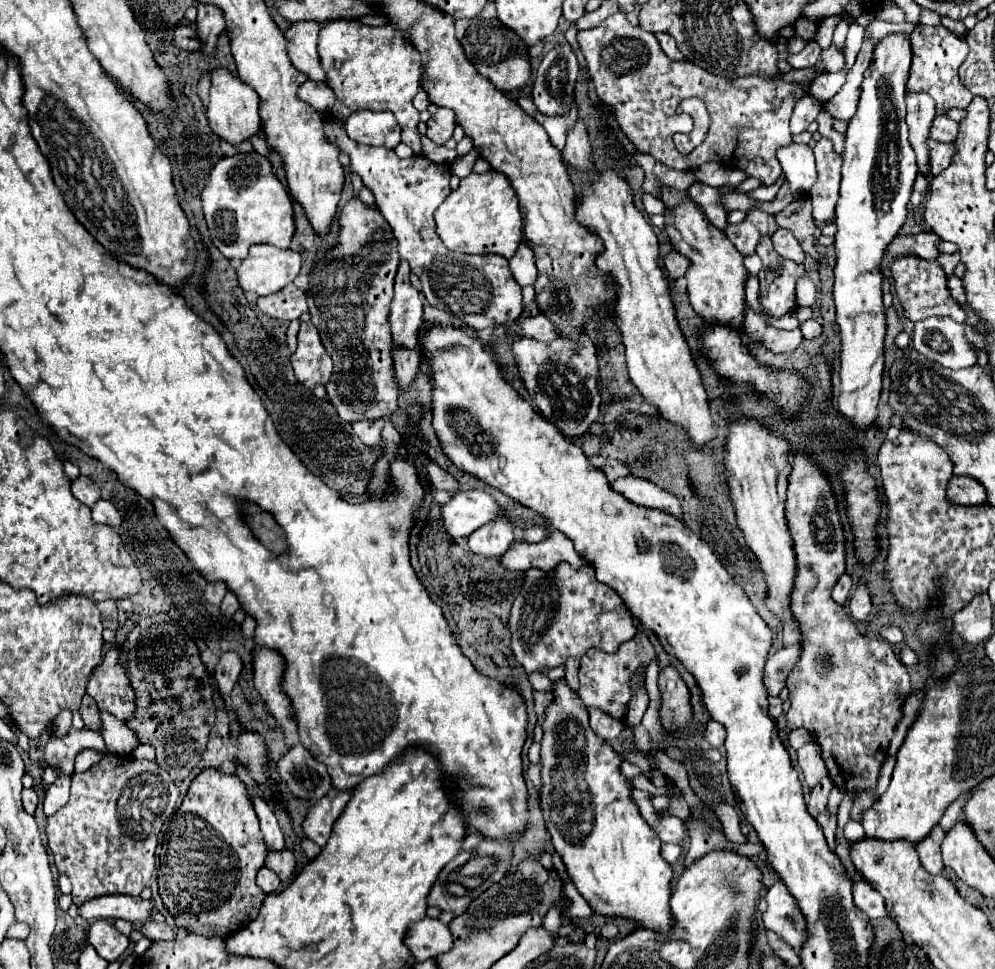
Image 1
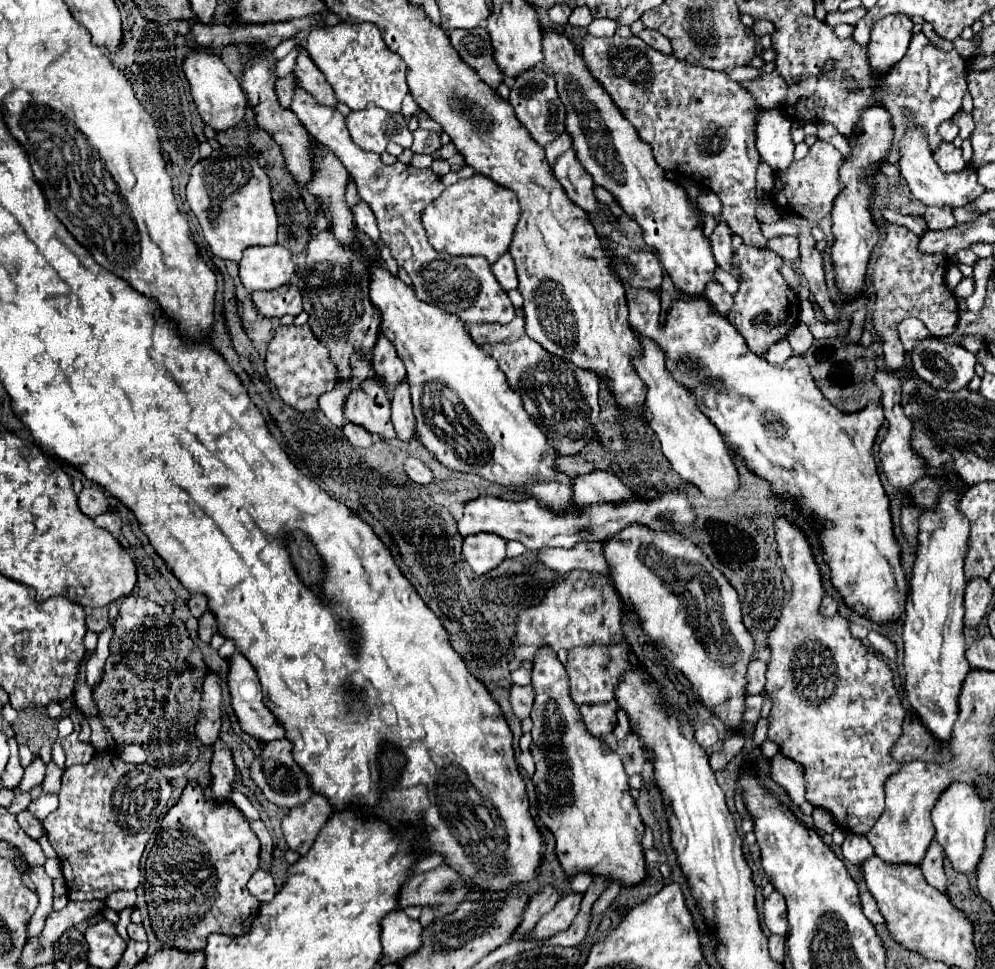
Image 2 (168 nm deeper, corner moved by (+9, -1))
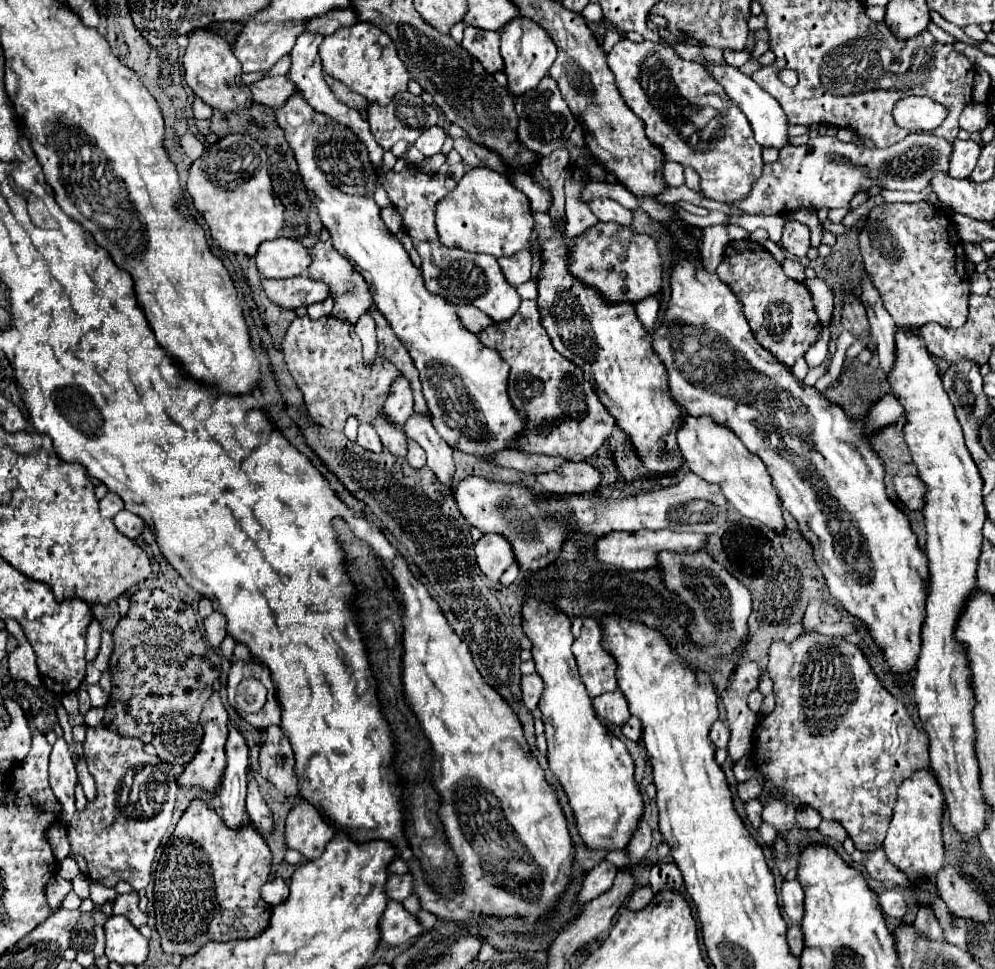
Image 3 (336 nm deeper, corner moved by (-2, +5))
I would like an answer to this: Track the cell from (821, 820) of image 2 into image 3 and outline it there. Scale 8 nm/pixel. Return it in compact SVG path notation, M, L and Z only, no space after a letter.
M824 820L824 822L818 826L818 830L820 830L824 836L836 838L836 840L840 840L840 842L844 842L844 838L848 836L846 830L844 830L844 826L842 826L840 822L834 822L834 820Z

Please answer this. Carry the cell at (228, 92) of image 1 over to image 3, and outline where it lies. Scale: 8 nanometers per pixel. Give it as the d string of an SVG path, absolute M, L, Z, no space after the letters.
M194 30L188 34L188 38L190 38L190 44L182 60L186 70L186 82L194 90L194 94L210 108L216 108L222 112L250 108L252 94L250 94L250 88L242 82L242 68L238 58L230 50L230 44L212 30Z

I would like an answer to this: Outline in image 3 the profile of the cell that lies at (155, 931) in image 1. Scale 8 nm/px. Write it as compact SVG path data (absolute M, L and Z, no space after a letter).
M136 892L116 896L114 914L126 916L136 928L140 928L140 926L144 926L148 922L148 916L144 912L140 912L140 908L138 908L138 894Z

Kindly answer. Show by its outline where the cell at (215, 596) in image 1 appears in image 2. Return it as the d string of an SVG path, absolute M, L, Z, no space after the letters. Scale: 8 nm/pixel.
M193 594L191 600L189 600L189 610L195 618L199 618L203 612L207 612L207 598L203 594Z

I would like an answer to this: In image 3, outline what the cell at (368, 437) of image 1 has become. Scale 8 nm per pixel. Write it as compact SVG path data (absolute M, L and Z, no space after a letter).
M360 424L358 428L358 440L356 440L362 448L370 450L370 452L382 452L382 442L376 434L376 430L370 424Z

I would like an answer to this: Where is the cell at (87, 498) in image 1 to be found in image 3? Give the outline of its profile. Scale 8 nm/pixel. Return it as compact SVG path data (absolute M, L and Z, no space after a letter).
M108 492L108 494L100 500L100 514L102 514L102 516L106 516L106 518L116 516L122 508L124 508L122 498L118 498L118 496L116 496L116 494L112 494L112 492Z

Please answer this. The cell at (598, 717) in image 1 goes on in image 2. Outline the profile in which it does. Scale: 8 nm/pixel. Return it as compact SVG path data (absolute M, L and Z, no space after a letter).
M605 702L605 704L591 704L591 706L581 706L581 714L585 720L587 730L597 736L605 738L607 734L613 732L617 724L617 702Z

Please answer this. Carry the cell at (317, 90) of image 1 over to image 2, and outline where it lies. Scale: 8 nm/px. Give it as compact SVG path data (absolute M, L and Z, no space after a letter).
M291 76L279 78L279 80L275 82L275 94L277 94L277 98L279 98L279 104L281 104L283 108L289 108L291 96L293 96L293 80L291 80Z

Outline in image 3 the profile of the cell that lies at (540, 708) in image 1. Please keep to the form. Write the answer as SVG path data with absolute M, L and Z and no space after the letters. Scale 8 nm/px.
M538 674L522 676L522 702L528 710L538 708L542 690L544 690L544 684L542 684L542 678Z

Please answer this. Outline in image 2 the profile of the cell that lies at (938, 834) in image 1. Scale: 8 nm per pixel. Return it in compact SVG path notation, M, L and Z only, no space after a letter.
M937 840L931 842L931 848L927 850L927 856L923 858L921 870L929 886L947 894L947 876L943 872L943 848L939 846Z

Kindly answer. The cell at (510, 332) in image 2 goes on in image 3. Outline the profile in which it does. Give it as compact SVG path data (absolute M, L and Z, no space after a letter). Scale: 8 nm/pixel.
M460 306L460 308L458 308L458 316L460 316L462 324L464 324L470 332L474 332L474 334L478 334L478 332L486 330L486 326L492 326L492 324L494 324L490 316L482 314L482 312L480 312L478 308L474 308L474 306Z

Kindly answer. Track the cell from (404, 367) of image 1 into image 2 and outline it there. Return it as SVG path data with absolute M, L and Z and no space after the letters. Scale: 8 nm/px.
M407 380L405 384L399 384L399 388L395 388L395 396L391 398L391 422L401 442L411 442L417 438L413 404L411 404Z

